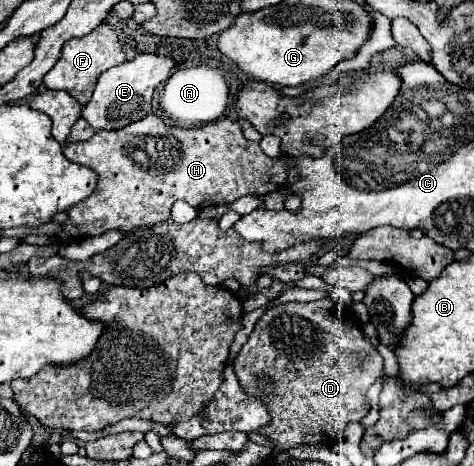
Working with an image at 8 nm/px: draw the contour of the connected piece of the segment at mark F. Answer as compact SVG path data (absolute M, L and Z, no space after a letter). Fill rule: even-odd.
M100 25L98 29L94 29L90 35L86 35L84 39L70 39L64 49L62 49L62 57L58 59L58 63L44 75L44 85L48 89L56 87L56 89L64 89L68 91L80 105L86 105L92 97L96 79L108 71L114 65L120 65L126 61L126 55L118 43L118 35L108 27L108 25Z

